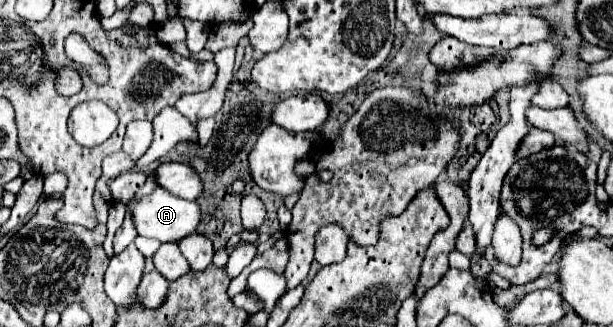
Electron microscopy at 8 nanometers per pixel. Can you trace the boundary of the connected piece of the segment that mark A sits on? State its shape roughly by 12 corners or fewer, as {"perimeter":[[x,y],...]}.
{"perimeter":[[162,187],[134,203],[138,235],[162,243],[192,235],[196,201]]}

